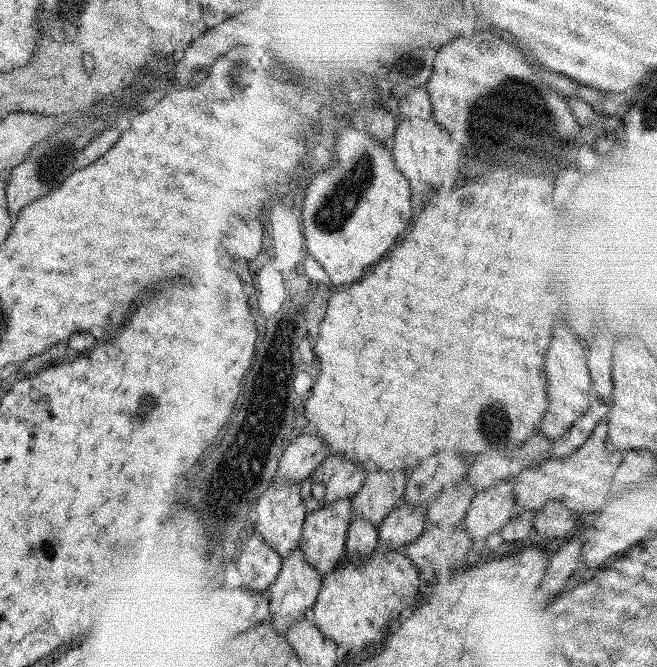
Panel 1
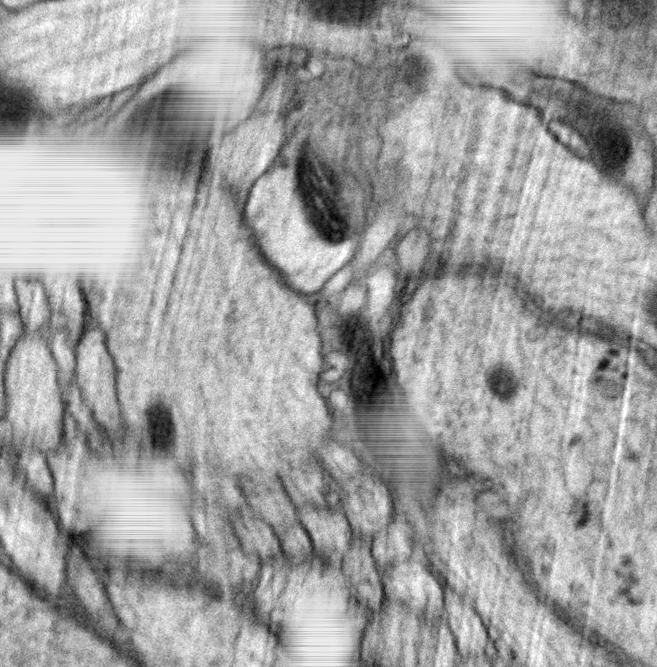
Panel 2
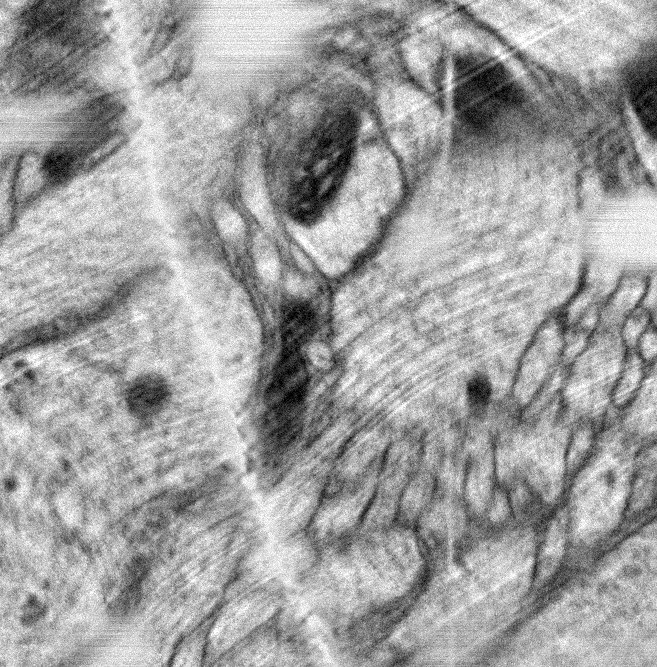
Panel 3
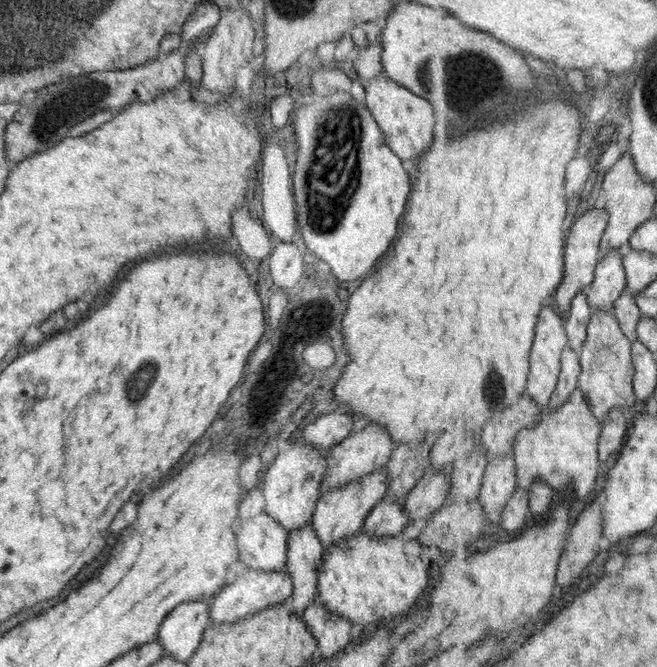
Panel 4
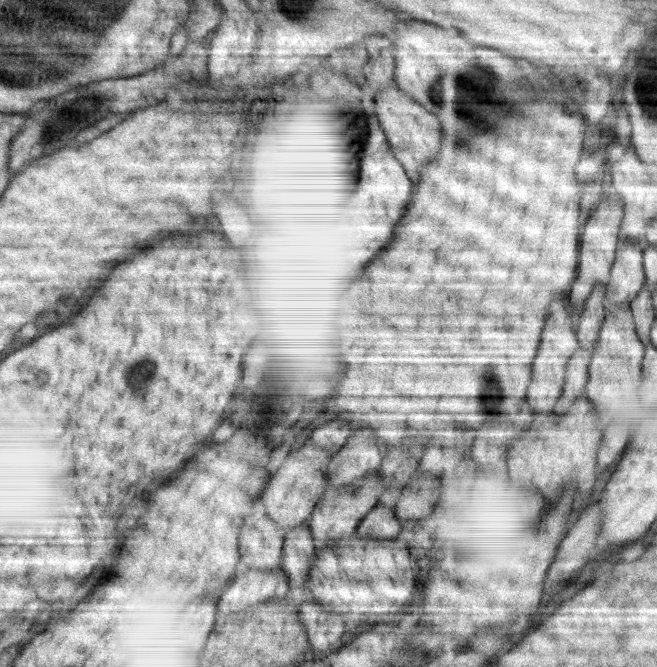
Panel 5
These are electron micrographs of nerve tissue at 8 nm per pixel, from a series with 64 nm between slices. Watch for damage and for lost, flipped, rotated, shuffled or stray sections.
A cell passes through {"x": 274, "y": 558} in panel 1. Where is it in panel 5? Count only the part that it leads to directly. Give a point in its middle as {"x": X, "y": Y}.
{"x": 261, "y": 540}

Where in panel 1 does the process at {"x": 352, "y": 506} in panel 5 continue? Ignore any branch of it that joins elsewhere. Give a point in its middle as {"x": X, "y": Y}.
{"x": 324, "y": 535}

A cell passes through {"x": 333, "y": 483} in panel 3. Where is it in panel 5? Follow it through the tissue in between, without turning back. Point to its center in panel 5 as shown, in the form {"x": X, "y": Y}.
{"x": 362, "y": 455}

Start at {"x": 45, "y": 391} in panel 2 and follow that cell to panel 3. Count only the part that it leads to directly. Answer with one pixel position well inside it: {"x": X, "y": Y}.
{"x": 598, "y": 372}

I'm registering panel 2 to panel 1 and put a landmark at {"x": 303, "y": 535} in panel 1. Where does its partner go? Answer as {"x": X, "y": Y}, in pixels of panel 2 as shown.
{"x": 350, "y": 536}

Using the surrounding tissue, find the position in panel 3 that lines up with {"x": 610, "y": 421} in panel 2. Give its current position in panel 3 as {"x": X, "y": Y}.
{"x": 27, "y": 441}

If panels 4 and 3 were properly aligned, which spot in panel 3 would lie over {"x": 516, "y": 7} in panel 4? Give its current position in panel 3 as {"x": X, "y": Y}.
{"x": 513, "y": 6}

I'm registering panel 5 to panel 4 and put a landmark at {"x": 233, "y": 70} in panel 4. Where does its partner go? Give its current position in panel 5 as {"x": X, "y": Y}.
{"x": 239, "y": 70}

